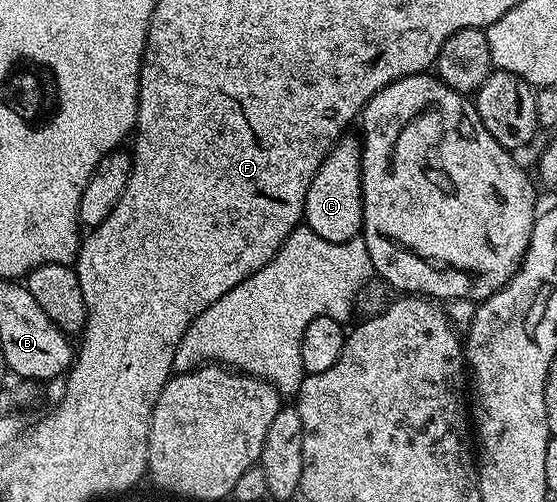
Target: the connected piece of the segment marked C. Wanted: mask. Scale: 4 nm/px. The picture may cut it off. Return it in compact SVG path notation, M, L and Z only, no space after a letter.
M356 134L342 135L319 165L305 198L303 219L311 230L327 241L342 243L358 238L359 224L363 221L363 201L359 198L359 139Z

